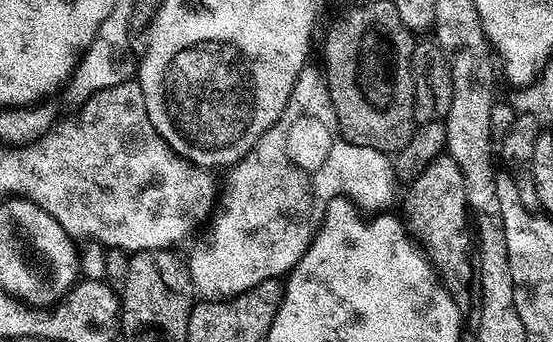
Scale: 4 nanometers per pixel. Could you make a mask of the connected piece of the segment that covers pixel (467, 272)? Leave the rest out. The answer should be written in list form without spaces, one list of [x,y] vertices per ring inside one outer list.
[[[440,155],[433,159],[410,183],[411,190],[403,201],[405,223],[414,238],[423,246],[424,252],[435,266],[436,272],[443,279],[443,284],[451,290],[456,298],[463,299],[467,288],[472,288],[473,278],[477,273],[477,265],[473,260],[473,217],[467,204],[467,183],[465,175],[452,157]]]

